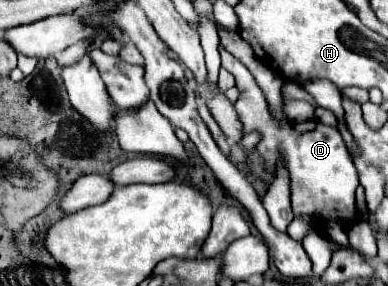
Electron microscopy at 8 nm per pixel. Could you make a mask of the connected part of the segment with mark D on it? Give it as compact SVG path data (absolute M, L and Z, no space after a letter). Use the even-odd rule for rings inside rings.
M219 46L219 54L221 54L221 66L235 76L237 88L241 90L241 96L235 102L235 110L245 130L247 132L257 130L263 134L263 140L257 144L257 150L261 154L267 154L267 158L271 158L271 166L277 164L279 156L285 156L287 160L287 168L291 174L291 202L293 202L295 214L311 216L315 220L317 230L327 228L327 222L321 220L325 218L325 214L335 214L335 218L341 224L347 224L347 226L353 224L353 218L357 216L355 188L359 186L359 176L339 130L333 126L325 126L317 120L309 120L301 124L293 124L287 120L283 122L273 120L269 114L267 100L261 88L257 86L255 78L251 76L251 72L235 56L231 56L223 46Z

